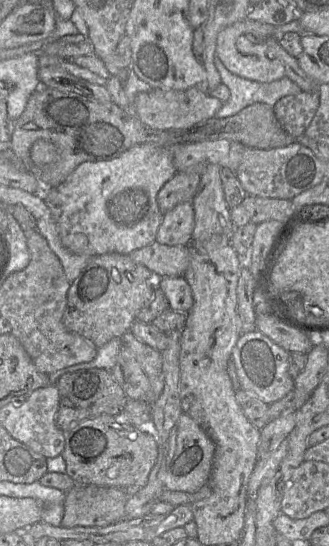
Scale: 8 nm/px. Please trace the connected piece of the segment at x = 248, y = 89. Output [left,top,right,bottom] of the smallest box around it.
[214,54,302,118]

